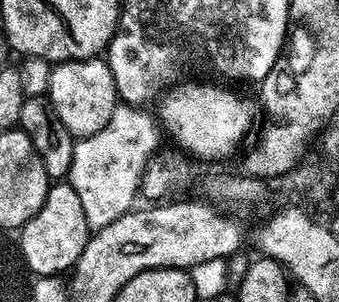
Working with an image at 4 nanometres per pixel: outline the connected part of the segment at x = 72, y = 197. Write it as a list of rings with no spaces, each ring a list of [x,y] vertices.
[[[56,180],[49,185],[48,195],[42,204],[42,208],[38,208],[35,216],[25,226],[21,227],[20,231],[25,235],[25,253],[28,254],[28,260],[31,262],[31,267],[36,276],[60,276],[65,273],[63,270],[71,271],[82,256],[90,237],[90,227],[85,209],[82,208],[81,197],[78,196],[68,180]]]

